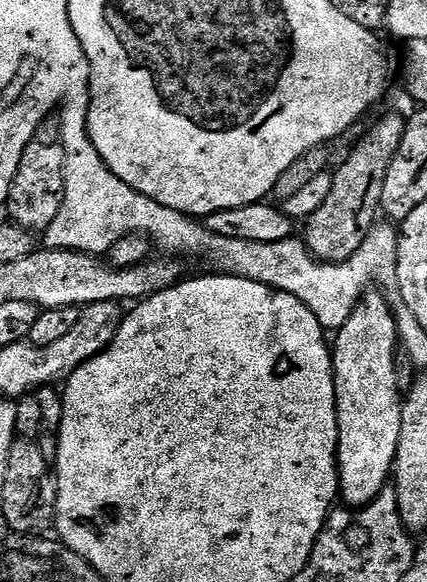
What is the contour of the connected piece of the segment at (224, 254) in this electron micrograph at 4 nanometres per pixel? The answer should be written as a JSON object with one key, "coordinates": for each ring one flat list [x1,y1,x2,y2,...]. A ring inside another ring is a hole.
{"coordinates":[[84,75,84,87,80,87,80,83,72,83,72,91,64,91,64,94,64,120,60,123,58,143,65,153,65,195,53,223,43,232,45,248,104,257,115,241,122,237,146,235,153,246,167,256,204,255,212,258,218,265,217,270,223,274,258,281,298,297,318,317,326,331,339,330,373,287,395,282,399,232,391,222,377,222,358,250,346,261,338,263,317,261,307,244,296,237,280,242,256,243,220,235,199,220,138,193,105,165,88,135,91,99,91,79,88,76]]}

